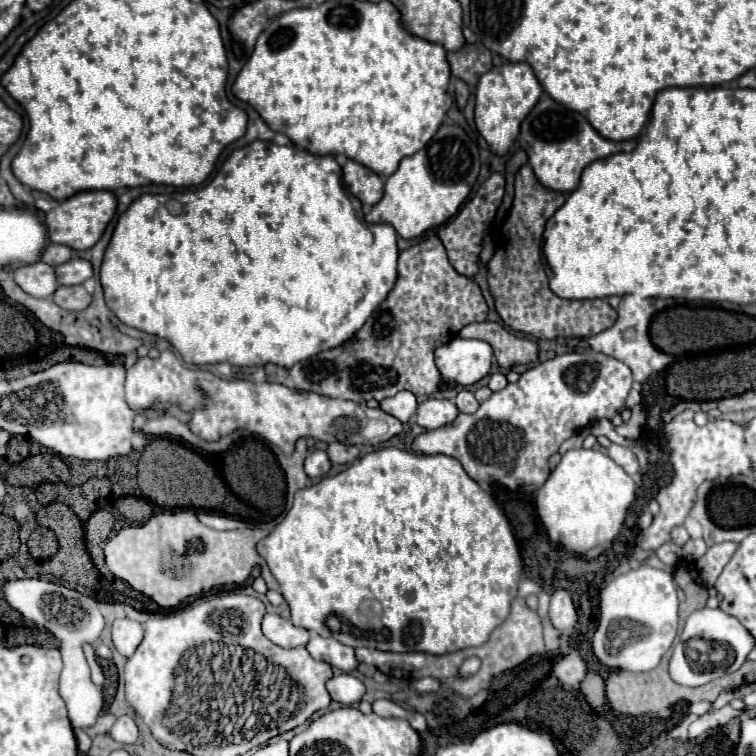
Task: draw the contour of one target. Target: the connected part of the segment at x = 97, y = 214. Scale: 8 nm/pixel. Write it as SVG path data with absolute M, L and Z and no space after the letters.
M82 191L62 201L58 207L46 213L46 227L48 227L48 235L52 243L68 245L76 251L94 247L96 241L102 237L106 225L114 217L116 205L118 205L118 199L112 191Z

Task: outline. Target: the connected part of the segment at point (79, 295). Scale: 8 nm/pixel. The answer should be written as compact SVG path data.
M72 285L72 287L58 287L56 293L52 295L52 299L62 309L84 311L90 305L92 295L84 289L84 285Z

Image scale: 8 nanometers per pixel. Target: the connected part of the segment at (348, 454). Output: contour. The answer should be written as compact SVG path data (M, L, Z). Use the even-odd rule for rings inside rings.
M330 443L328 445L328 457L330 457L332 463L348 465L348 463L358 459L358 447L344 445L344 443Z

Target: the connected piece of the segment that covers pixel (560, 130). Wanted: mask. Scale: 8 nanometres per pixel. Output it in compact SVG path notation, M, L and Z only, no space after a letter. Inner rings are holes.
M542 95L536 107L528 113L524 123L520 125L518 143L528 153L528 163L532 165L536 179L540 179L544 187L560 193L570 193L578 187L582 169L588 163L602 157L610 157L614 153L632 151L636 147L636 139L630 141L604 139L582 113L564 109L564 105L554 101L550 95Z

